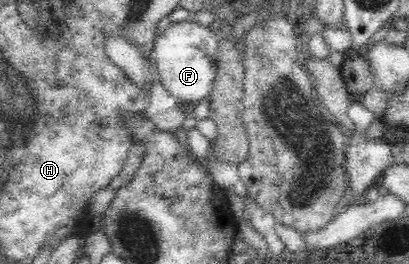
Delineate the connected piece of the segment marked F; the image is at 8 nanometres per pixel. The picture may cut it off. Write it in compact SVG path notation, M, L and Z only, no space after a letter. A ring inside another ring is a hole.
M192 19L175 22L160 35L155 48L155 67L161 84L171 95L186 100L202 101L213 90L213 80L217 74L217 46L219 33L214 33L207 25Z

